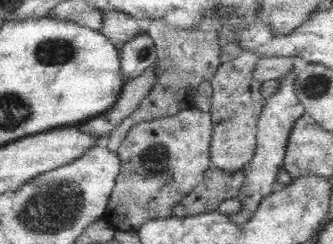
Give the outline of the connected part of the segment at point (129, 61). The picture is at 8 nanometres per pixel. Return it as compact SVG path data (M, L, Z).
M149 32L130 38L119 54L122 73L129 79L138 78L145 69L157 63L155 41Z

